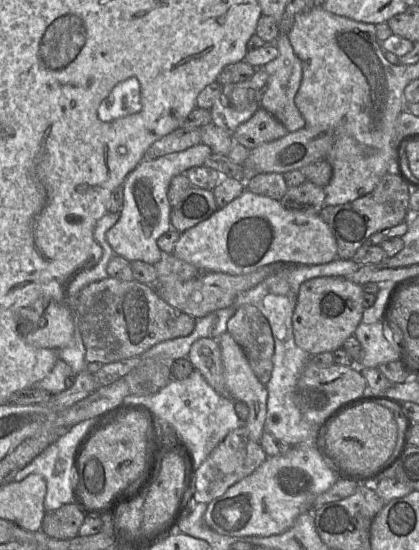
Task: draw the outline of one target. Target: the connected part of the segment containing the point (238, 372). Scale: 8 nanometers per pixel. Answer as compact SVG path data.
M228 332L221 334L216 340L221 348L223 376L226 389L232 400L239 400L247 404L249 408L249 416L246 421L248 435L252 441L260 443L265 430L265 420L267 416L267 388L254 373L242 347Z

